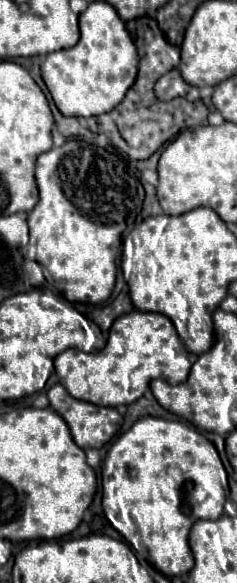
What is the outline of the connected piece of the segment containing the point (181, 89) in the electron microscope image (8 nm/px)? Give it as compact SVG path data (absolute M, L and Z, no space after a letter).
M177 69L165 73L157 83L155 83L155 95L163 101L169 101L173 97L185 97L187 101L197 101L199 99L199 89L185 83L181 73Z

